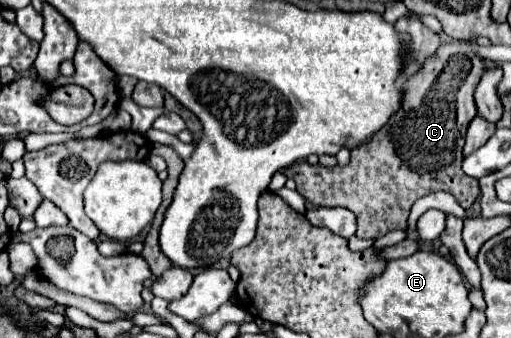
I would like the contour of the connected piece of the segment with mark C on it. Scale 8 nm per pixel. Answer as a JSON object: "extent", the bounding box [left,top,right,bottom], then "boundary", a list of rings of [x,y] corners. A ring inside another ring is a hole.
{"extent":[283,41,483,239],"boundary":[[[467,41],[441,45],[423,65],[421,73],[405,81],[399,109],[371,141],[353,147],[347,165],[327,169],[319,163],[309,165],[307,161],[299,161],[283,169],[283,173],[297,183],[297,191],[313,205],[351,209],[357,215],[357,237],[361,239],[375,239],[391,229],[407,229],[411,205],[433,191],[447,191],[457,197],[461,207],[469,209],[479,197],[479,181],[463,173],[461,161],[467,119],[477,115],[473,93],[483,71],[483,61],[471,51]],[[393,129],[407,129],[407,139],[411,139],[411,167],[399,157],[395,139],[401,137],[393,137]]]}

